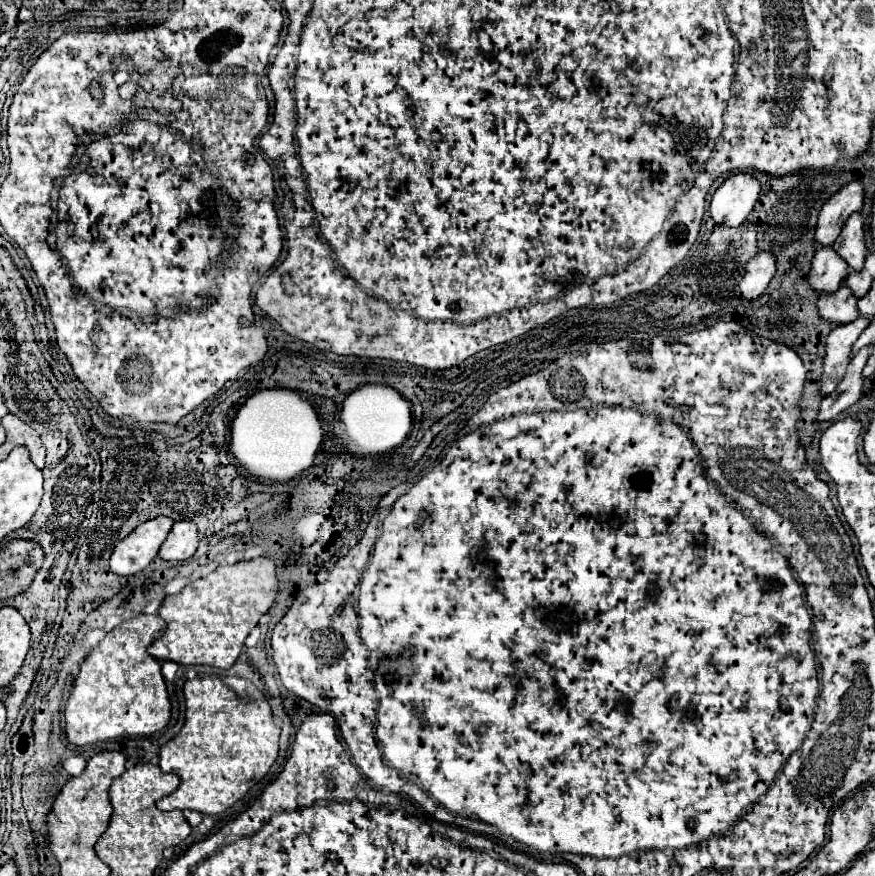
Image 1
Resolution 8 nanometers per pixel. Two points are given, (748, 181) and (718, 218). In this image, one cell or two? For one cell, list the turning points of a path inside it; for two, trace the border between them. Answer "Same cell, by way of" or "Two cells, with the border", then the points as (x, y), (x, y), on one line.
Same cell, by way of (729, 197)

